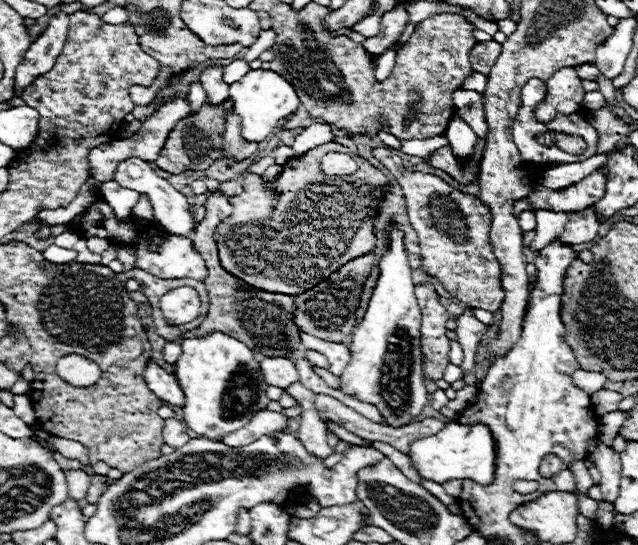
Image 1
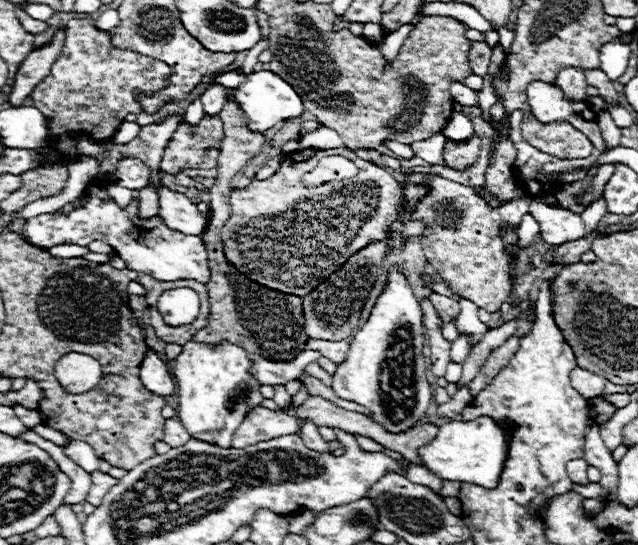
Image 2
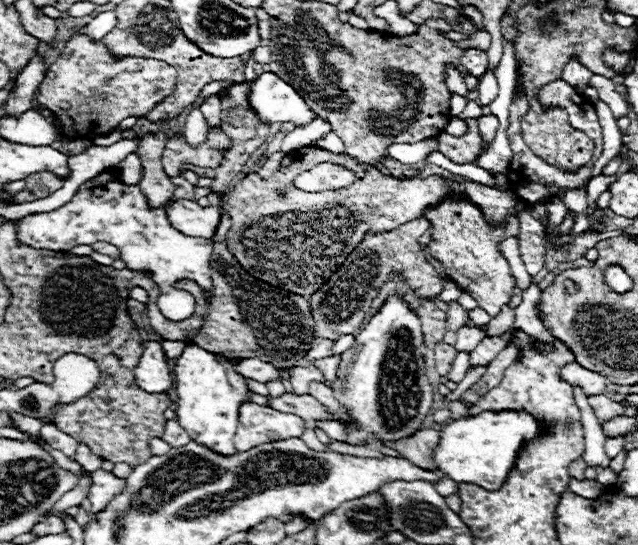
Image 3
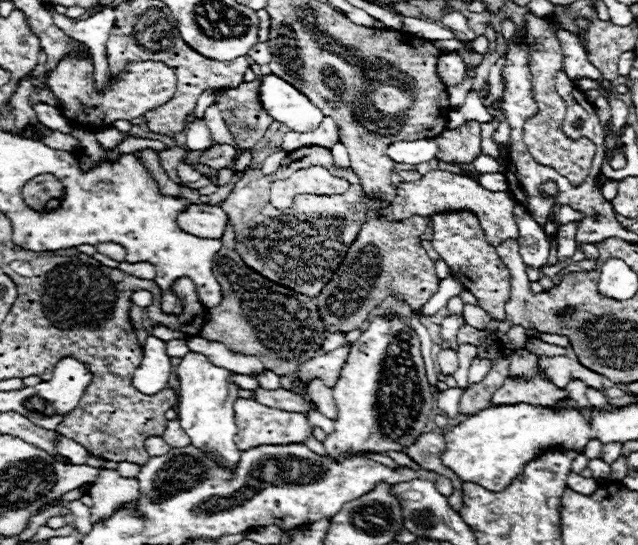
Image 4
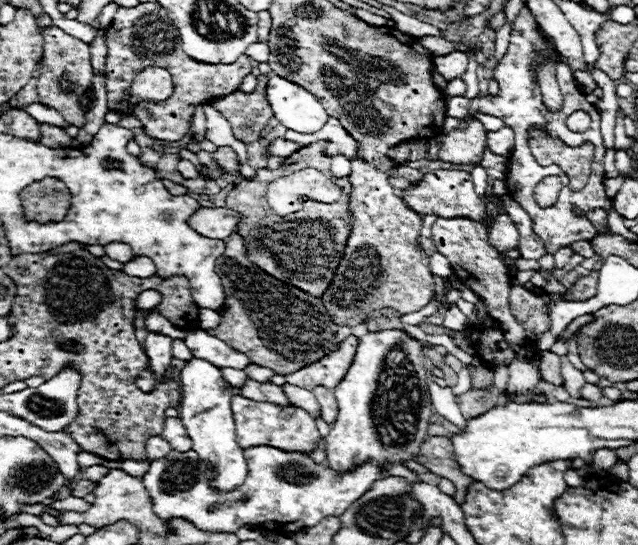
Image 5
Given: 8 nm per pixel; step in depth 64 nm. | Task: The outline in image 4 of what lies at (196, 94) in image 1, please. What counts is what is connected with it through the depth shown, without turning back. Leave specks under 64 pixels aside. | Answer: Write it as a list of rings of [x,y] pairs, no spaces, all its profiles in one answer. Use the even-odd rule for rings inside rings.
[[[192,118],[192,122],[186,126],[186,144],[190,150],[204,150],[204,148],[212,146],[210,130],[206,128],[204,120]]]

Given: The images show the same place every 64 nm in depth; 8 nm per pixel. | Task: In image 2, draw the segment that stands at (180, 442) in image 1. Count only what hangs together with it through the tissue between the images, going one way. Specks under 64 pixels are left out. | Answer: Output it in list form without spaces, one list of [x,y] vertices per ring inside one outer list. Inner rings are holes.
[[[168,418],[164,424],[164,442],[176,448],[176,446],[184,446],[184,442],[188,440],[190,440],[190,434],[186,432],[186,428],[176,418]]]

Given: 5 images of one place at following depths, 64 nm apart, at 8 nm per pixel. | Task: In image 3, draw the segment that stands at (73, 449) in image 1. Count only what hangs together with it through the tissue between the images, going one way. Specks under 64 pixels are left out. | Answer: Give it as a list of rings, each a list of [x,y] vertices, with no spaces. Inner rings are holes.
[[[80,444],[76,448],[76,458],[74,460],[88,472],[94,472],[94,470],[98,470],[102,466],[102,460],[98,456],[94,456],[92,450],[88,450],[88,446],[84,446],[84,444]]]

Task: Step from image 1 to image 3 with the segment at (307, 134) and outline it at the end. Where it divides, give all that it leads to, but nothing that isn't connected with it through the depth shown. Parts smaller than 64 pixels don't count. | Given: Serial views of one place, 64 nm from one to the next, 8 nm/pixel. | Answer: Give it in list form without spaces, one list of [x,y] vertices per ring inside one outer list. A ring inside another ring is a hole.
[[[333,131],[328,132],[324,138],[320,138],[320,148],[326,148],[326,150],[336,152],[336,154],[344,152],[344,144],[342,144],[342,140],[340,140]]]

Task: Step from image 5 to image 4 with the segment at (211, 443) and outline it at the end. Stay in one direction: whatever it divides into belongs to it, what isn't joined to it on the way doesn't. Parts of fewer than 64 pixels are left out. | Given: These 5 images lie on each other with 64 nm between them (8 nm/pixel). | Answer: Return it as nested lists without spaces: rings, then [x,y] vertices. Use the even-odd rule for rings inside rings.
[[[188,352],[176,366],[178,376],[178,422],[190,436],[192,444],[210,458],[218,460],[222,466],[236,466],[240,460],[240,450],[234,444],[236,420],[234,402],[238,398],[240,386],[232,382],[232,374],[224,368],[214,366],[204,354]]]

